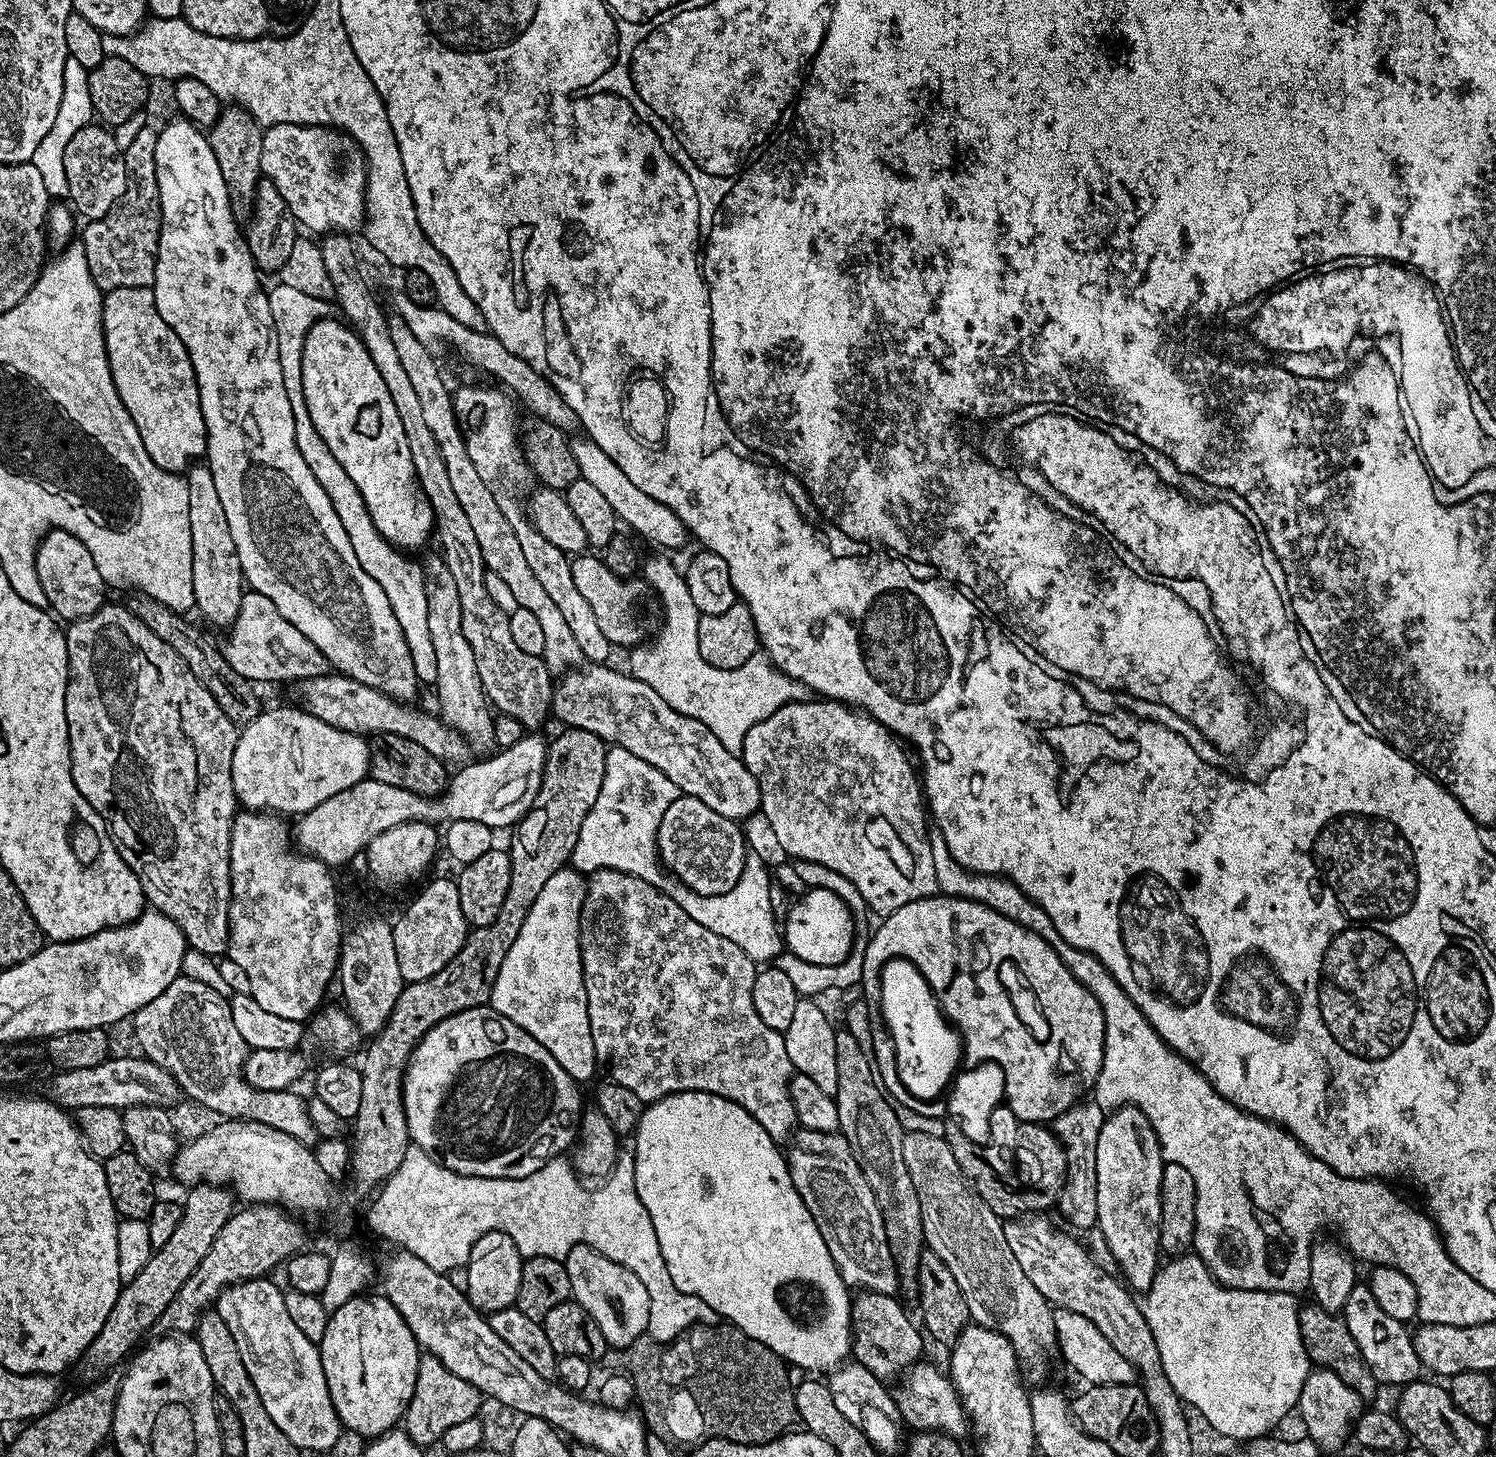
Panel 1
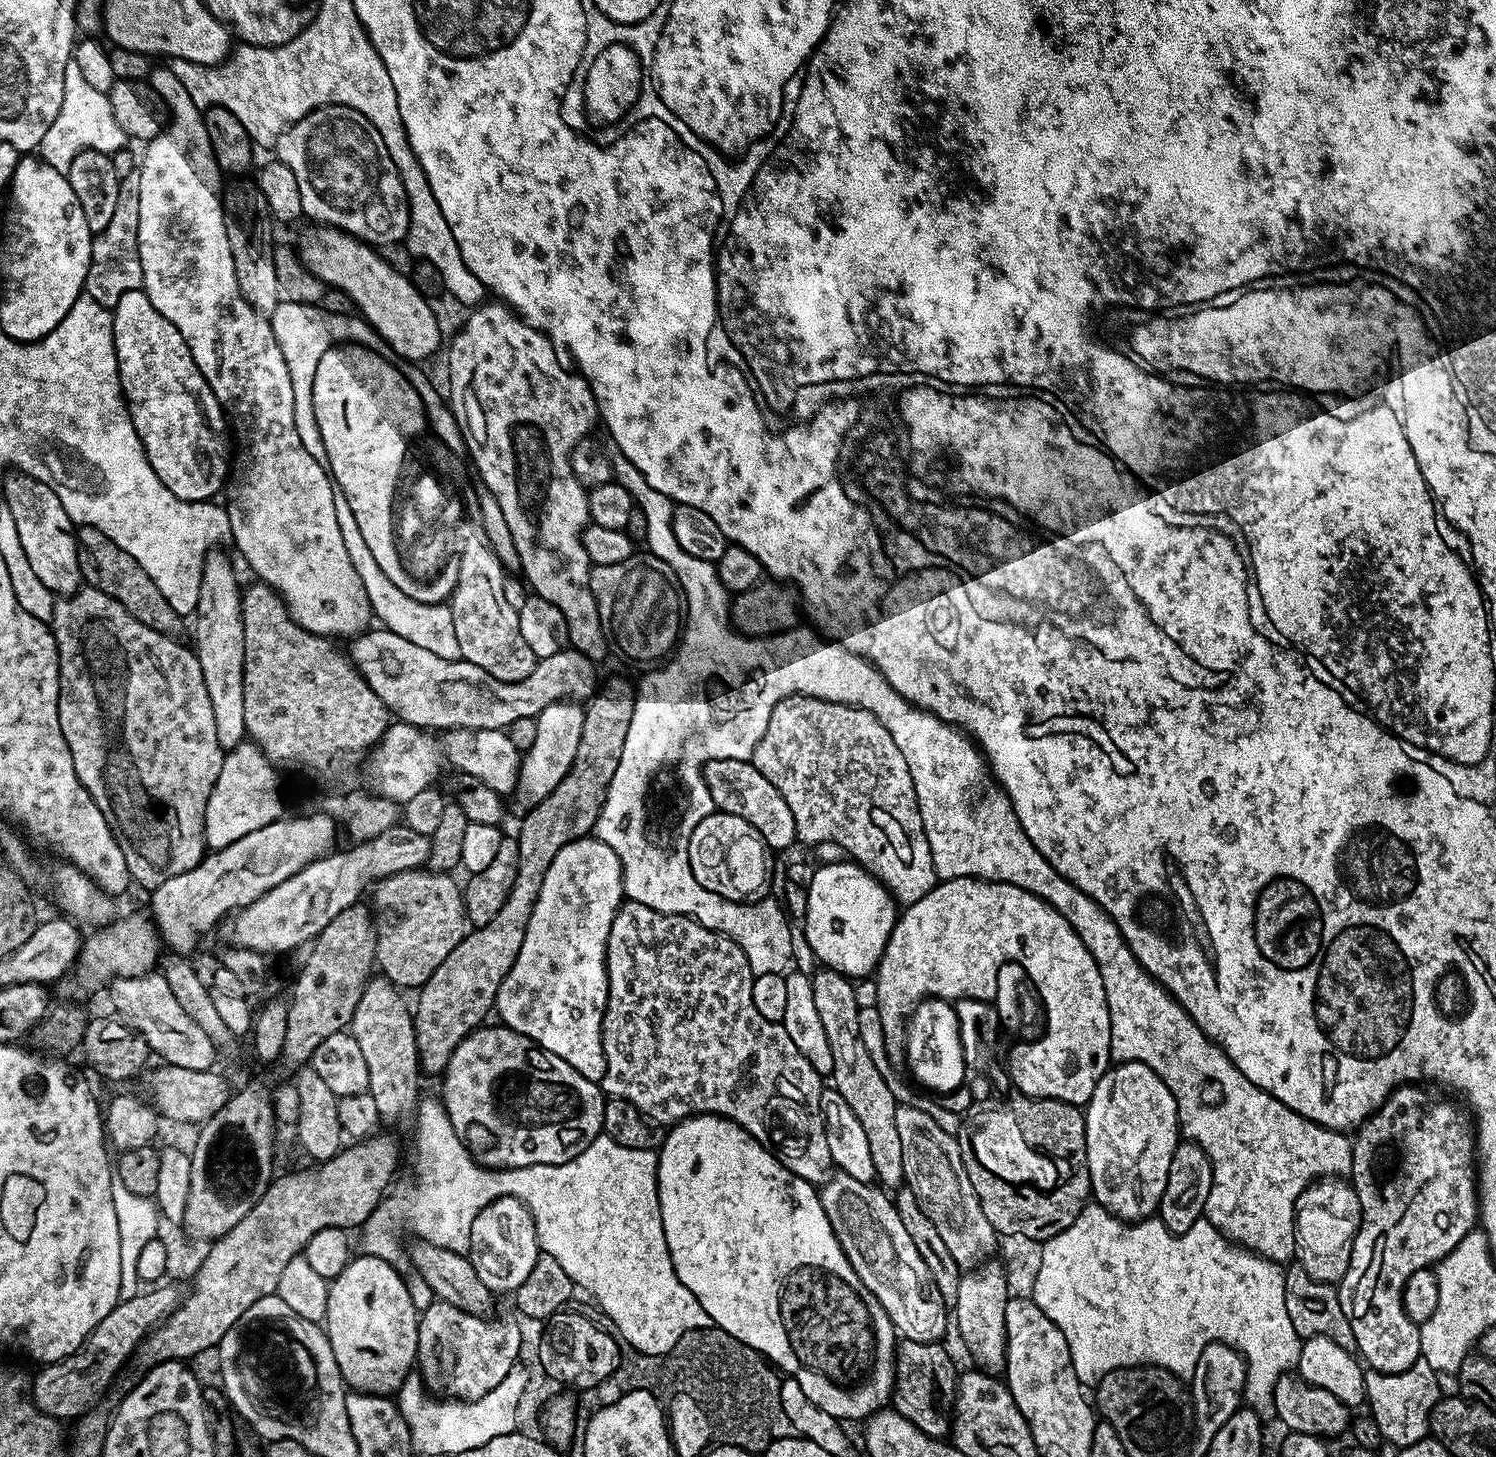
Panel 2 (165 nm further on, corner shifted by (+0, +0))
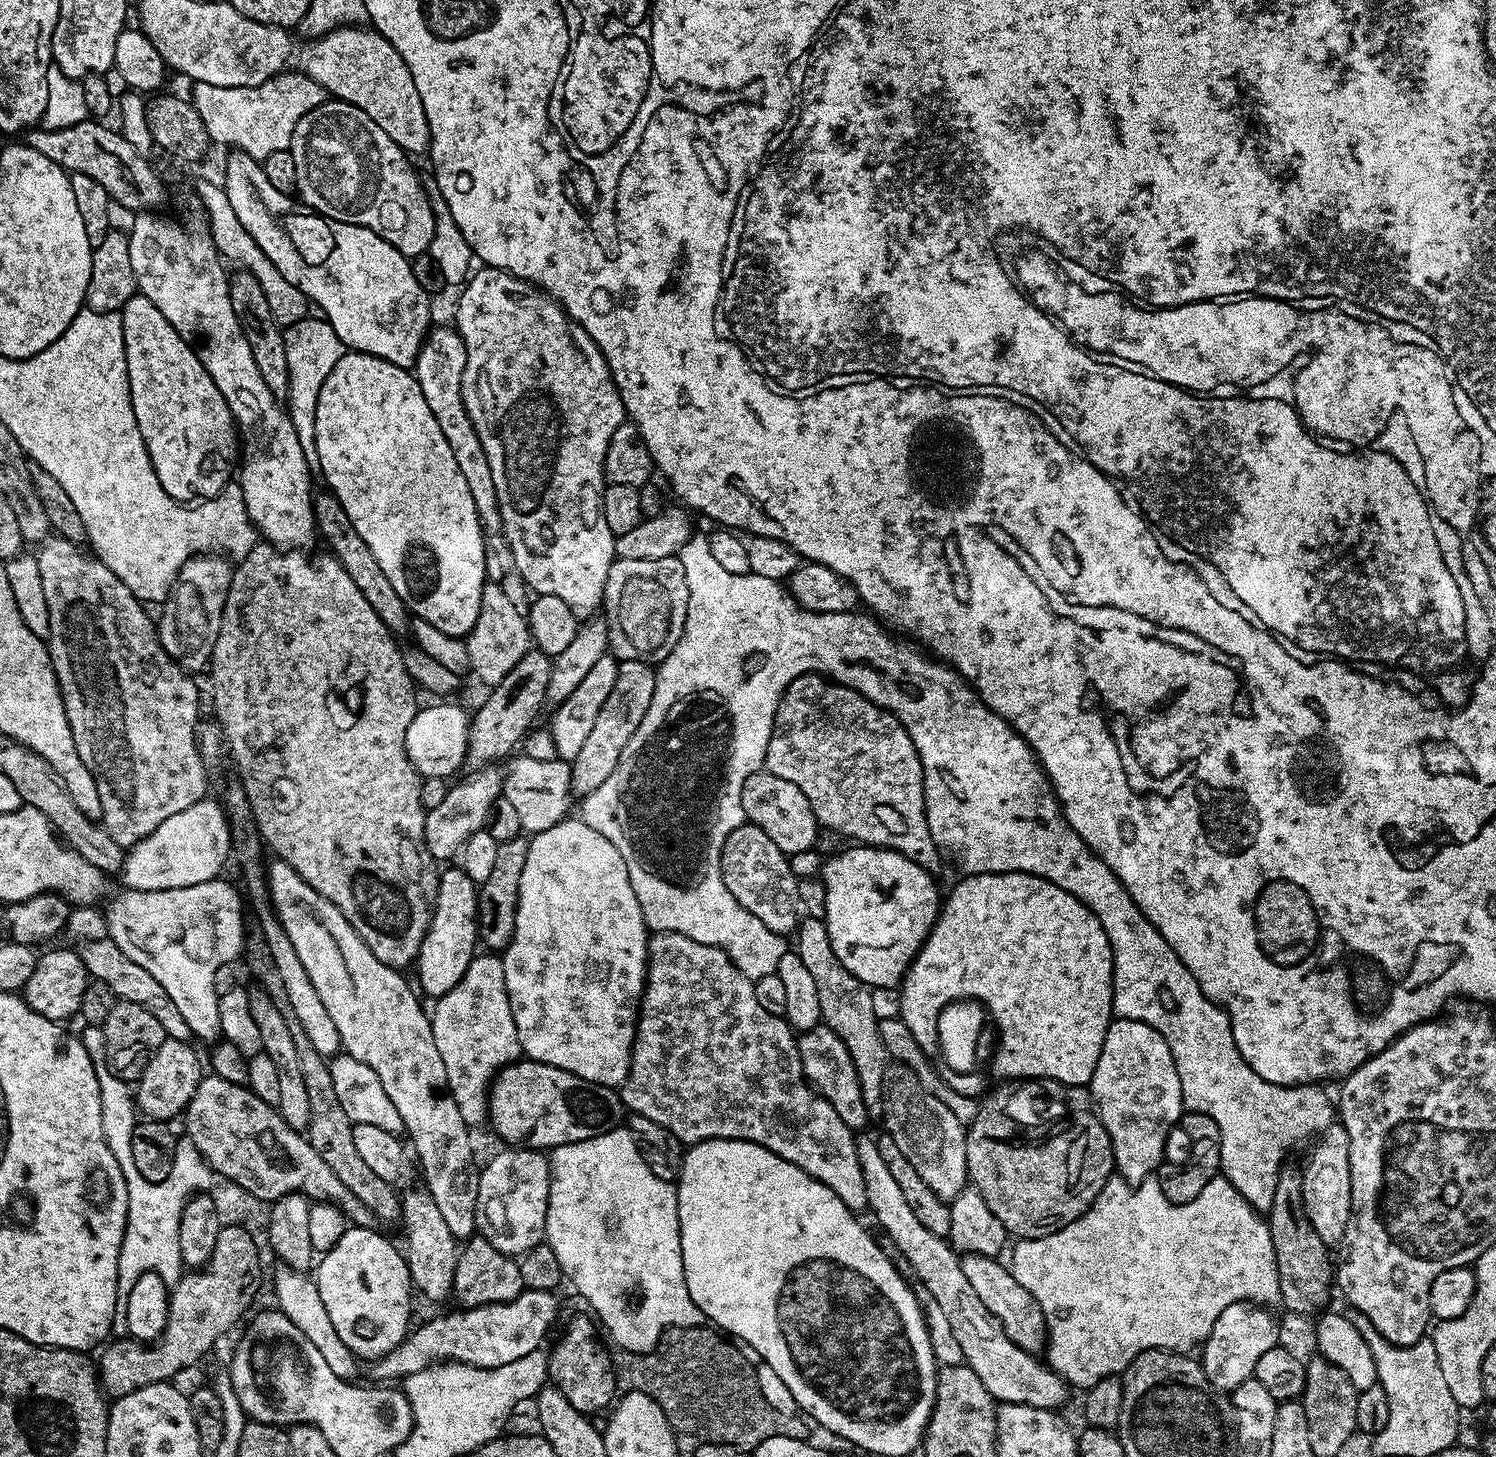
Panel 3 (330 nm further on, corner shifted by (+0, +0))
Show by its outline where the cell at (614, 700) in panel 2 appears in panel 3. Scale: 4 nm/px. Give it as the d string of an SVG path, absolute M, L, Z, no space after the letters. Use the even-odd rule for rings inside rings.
M622 660L617 663L614 686L610 694L606 694L606 702L602 702L602 710L598 710L598 718L586 738L582 750L578 750L578 758L572 765L572 790L577 797L589 796L610 774L614 774L614 766L618 766L618 758L622 758L622 750L626 750L626 742L634 738L634 730L642 726L642 718L646 718L646 710L650 710L650 698L654 698L656 685L656 668L646 662Z

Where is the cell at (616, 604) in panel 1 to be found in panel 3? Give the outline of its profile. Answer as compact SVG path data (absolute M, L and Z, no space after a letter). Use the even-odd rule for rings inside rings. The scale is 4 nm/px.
M676 556L643 562L635 558L612 561L602 614L608 622L608 647L617 661L637 660L659 666L682 638L687 609L686 570Z

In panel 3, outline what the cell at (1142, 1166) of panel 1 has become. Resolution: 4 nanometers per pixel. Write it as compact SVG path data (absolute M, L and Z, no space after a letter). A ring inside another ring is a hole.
M1113 1019L1106 1030L1102 1054L1092 1075L1090 1095L1100 1121L1106 1126L1106 1134L1110 1134L1116 1159L1115 1171L1120 1179L1133 1186L1149 1179L1155 1173L1152 1171L1163 1162L1168 1135L1171 1134L1172 1127L1175 1129L1181 1123L1182 1113L1185 1111L1178 1070L1174 1066L1170 1046L1166 1046L1166 1038L1162 1038L1162 1034L1154 1030L1154 1026L1146 1026L1146 1022Z

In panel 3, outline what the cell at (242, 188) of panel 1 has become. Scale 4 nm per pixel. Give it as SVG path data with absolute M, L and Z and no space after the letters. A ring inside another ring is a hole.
M243 270L231 273L228 289L230 290L230 306L234 306L234 314L238 314L238 322L242 326L242 334L246 334L246 342L250 342L250 354L254 354L254 363L262 373L262 379L277 400L287 401L293 391L290 386L290 370L286 366L286 342L284 328L274 318L270 310L270 302L266 302L266 292L254 278L254 274Z

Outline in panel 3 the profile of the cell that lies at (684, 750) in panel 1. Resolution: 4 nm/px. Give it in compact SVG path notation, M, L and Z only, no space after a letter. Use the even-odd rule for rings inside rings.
M766 770L751 772L742 786L742 810L751 823L756 824L763 832L770 834L770 842L778 846L785 856L791 858L799 852L811 852L818 833L816 815L802 790L778 774Z

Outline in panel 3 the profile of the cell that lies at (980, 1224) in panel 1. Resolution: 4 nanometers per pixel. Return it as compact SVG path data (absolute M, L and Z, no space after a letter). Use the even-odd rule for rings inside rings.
M890 1062L884 1071L882 1082L884 1115L887 1135L898 1142L902 1154L918 1170L918 1178L938 1194L938 1198L949 1202L964 1191L968 1179L966 1166L966 1128L954 1118L954 1113L943 1102L938 1102L930 1090L922 1086L918 1074L908 1064Z

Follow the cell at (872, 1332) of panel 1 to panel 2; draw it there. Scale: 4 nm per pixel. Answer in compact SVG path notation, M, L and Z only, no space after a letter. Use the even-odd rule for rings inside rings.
M899 1341L896 1349L896 1386L894 1389L894 1408L922 1434L944 1438L952 1431L952 1414L956 1403L958 1367L943 1343Z

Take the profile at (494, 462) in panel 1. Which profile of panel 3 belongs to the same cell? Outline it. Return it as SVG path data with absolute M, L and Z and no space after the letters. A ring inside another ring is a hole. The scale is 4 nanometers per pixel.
M480 266L469 275L459 292L460 301L456 304L454 327L466 346L466 370L462 374L462 402L482 442L482 450L486 450L486 458L490 462L490 474L494 474L494 490L498 494L498 506L504 523L502 536L503 539L508 539L508 548L512 551L513 562L516 563L515 571L536 596L562 598L562 602L566 602L566 606L574 610L576 617L595 617L601 611L604 602L606 578L610 574L610 566L612 561L617 559L616 537L613 536L610 526L606 526L606 514L602 514L603 491L606 487L604 459L606 450L610 446L610 438L614 438L614 430L618 430L618 426L626 420L624 403L620 391L616 389L616 384L612 380L610 366L602 350L598 350L594 338L590 338L590 334L586 334L583 326L568 317L568 313L557 300L552 299L547 292L540 291L536 285L514 274L497 268Z

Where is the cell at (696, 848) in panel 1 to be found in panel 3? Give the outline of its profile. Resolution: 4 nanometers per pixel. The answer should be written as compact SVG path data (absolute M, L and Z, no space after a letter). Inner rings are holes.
M751 822L738 826L726 838L720 865L726 890L734 894L736 902L752 915L753 920L760 920L779 936L787 937L795 933L798 917L802 912L798 877L792 871L789 857L785 856L782 850L778 850L774 842L770 842L770 834L766 834Z

